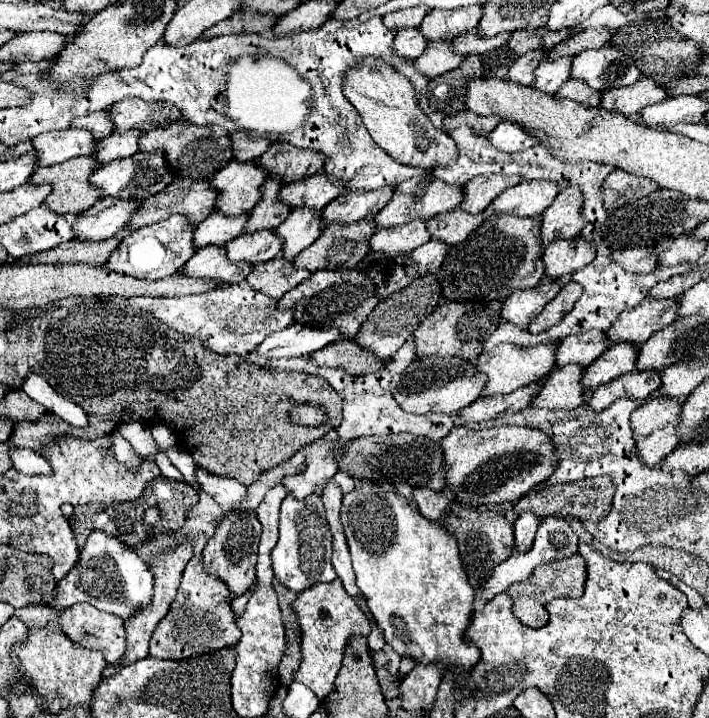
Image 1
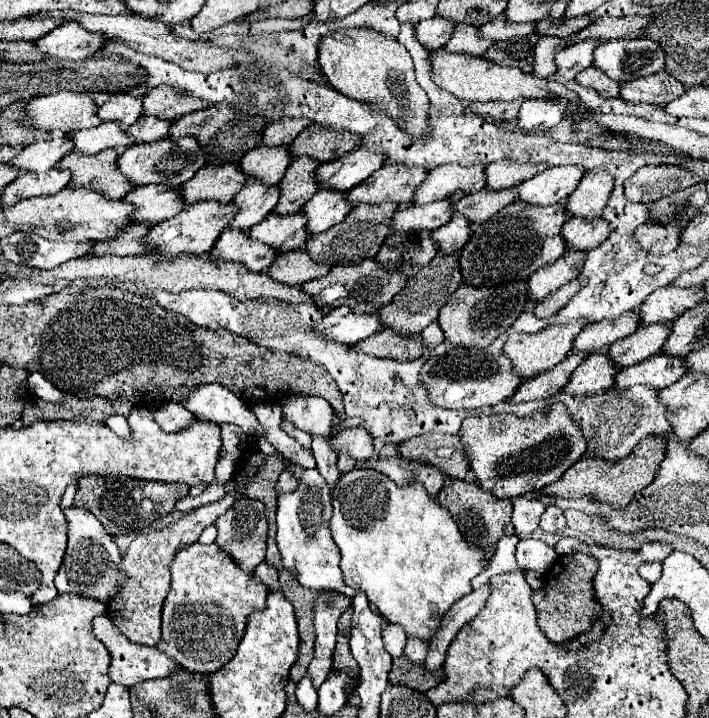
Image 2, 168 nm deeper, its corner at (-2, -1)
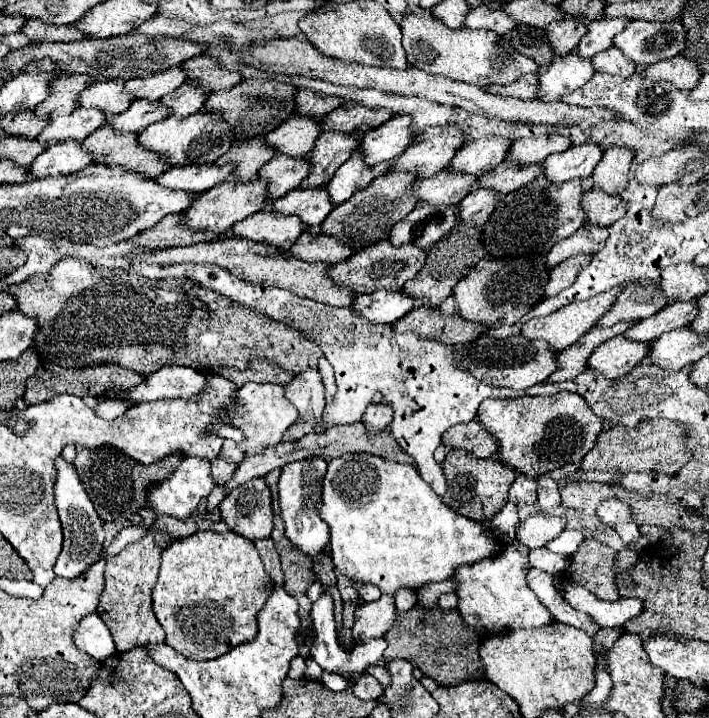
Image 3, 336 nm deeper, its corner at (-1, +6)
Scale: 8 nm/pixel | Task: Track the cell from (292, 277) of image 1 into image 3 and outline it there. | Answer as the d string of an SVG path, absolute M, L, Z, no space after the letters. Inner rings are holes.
M303 233L295 241L295 245L289 249L289 253L291 253L291 257L301 259L301 261L309 261L309 263L321 261L321 263L333 265L337 261L347 259L353 251L345 243L341 243L333 237L327 237L321 233L315 233L315 235Z

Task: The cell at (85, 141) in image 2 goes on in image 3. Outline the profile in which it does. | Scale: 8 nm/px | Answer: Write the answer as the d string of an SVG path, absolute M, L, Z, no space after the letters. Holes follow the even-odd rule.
M133 101L131 107L119 115L111 115L105 119L105 123L115 131L115 133L139 133L147 125L161 121L167 117L167 109L161 107L159 103L149 103L149 101Z

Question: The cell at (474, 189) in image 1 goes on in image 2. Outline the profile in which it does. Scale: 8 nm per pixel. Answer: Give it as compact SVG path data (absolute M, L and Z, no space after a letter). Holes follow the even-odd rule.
M498 160L486 168L486 186L492 190L512 188L546 168L548 164L520 164L514 160Z

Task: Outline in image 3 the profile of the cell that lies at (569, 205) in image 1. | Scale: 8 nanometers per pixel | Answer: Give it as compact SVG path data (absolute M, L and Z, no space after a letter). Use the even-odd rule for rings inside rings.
M609 147L591 175L593 179L591 189L605 191L607 195L619 195L627 187L627 173L631 159L633 159L633 149Z

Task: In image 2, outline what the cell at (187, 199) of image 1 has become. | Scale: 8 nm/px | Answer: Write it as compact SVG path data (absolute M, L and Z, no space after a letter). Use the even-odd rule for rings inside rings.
M240 162L234 164L206 164L200 172L182 186L184 200L196 204L200 200L220 200L222 204L232 202L234 196L248 182L248 174L240 170Z

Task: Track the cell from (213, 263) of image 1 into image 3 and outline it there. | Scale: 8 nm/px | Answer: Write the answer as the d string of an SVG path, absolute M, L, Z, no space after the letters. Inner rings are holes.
M259 211L231 227L231 233L239 239L251 239L259 243L275 245L277 249L287 251L297 237L305 231L305 225L299 217L293 215L275 215L271 211Z

